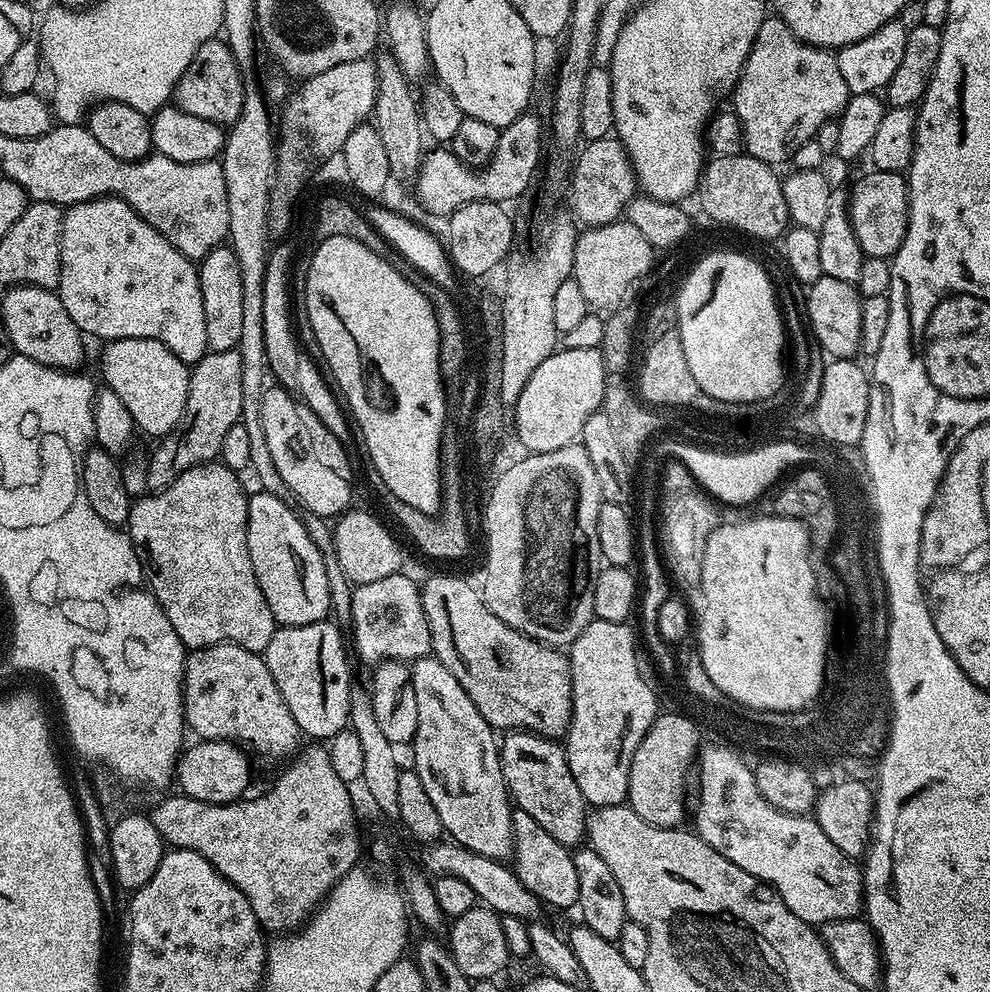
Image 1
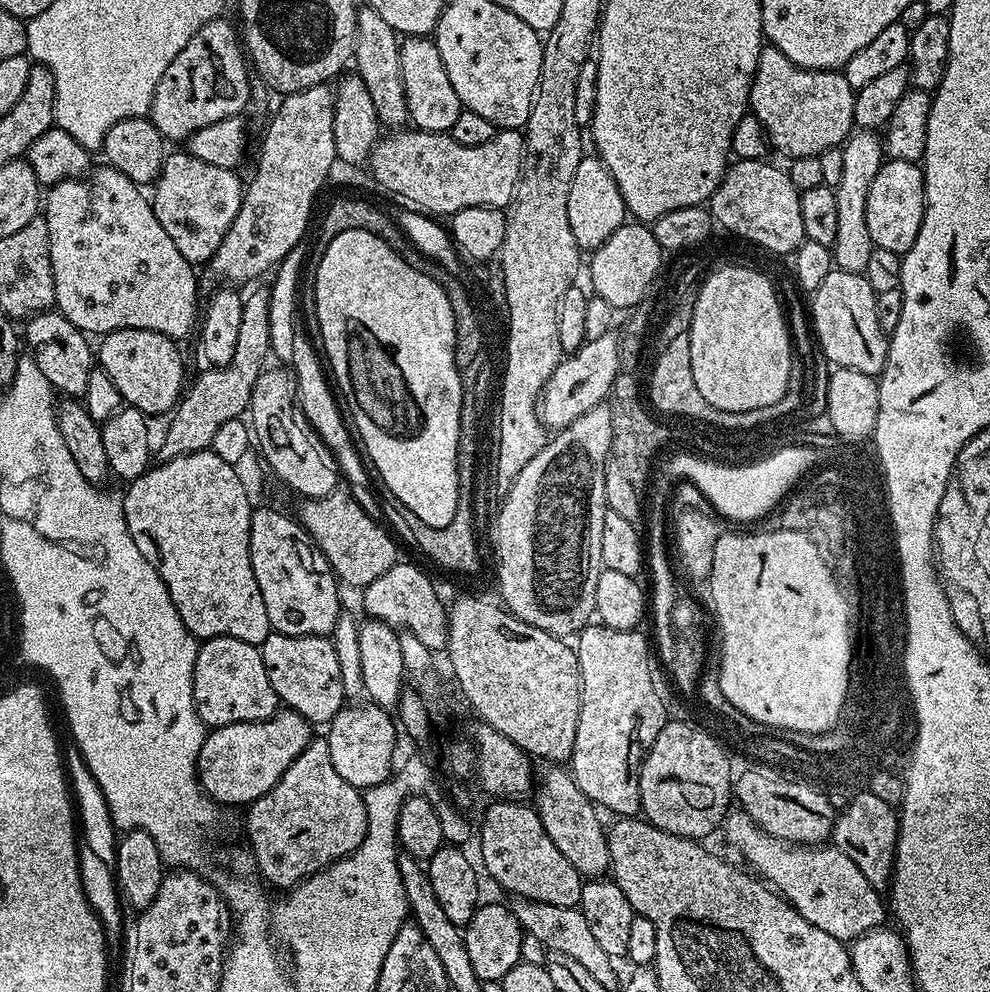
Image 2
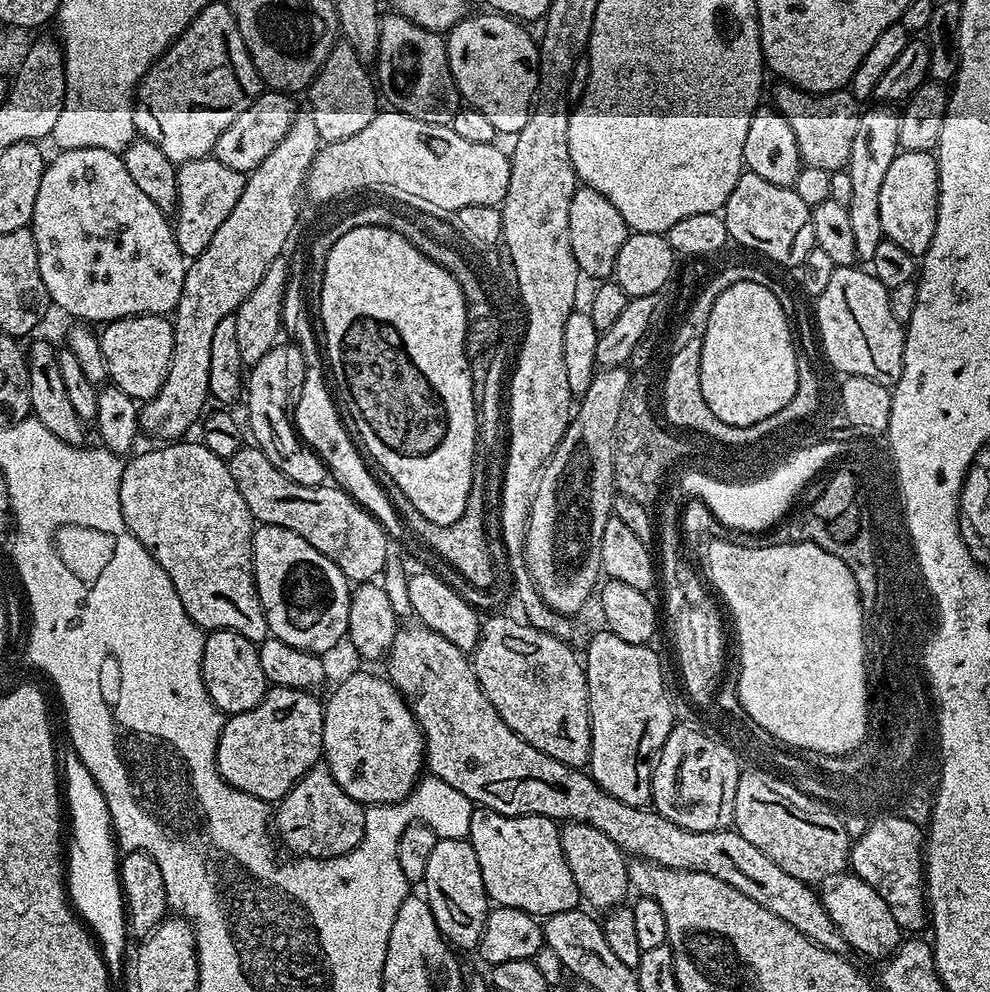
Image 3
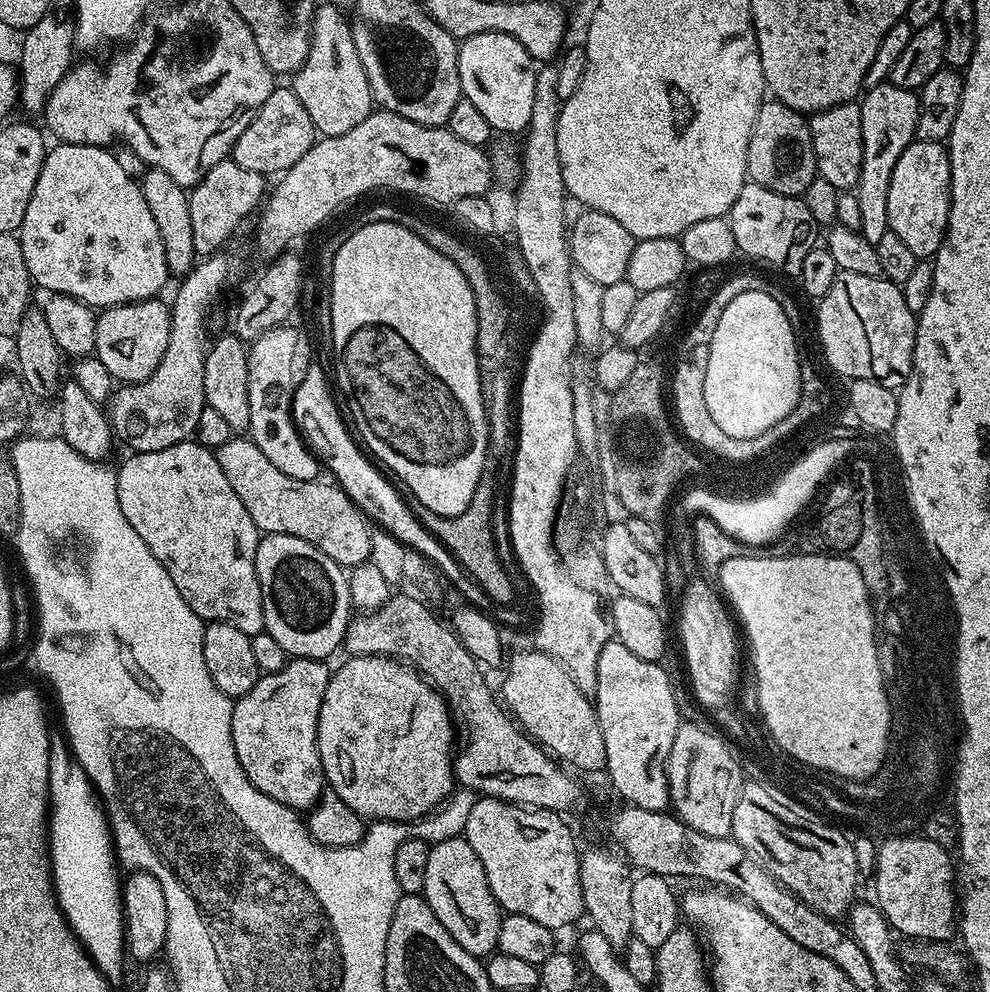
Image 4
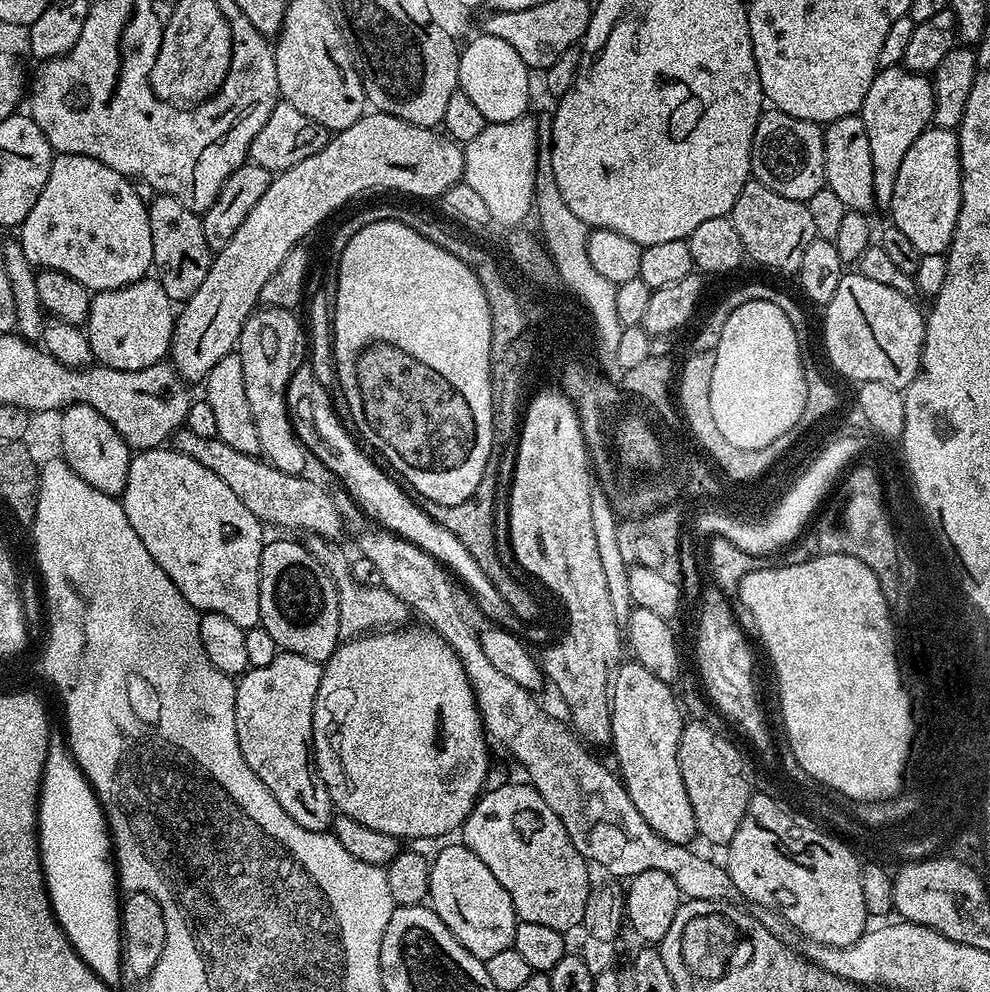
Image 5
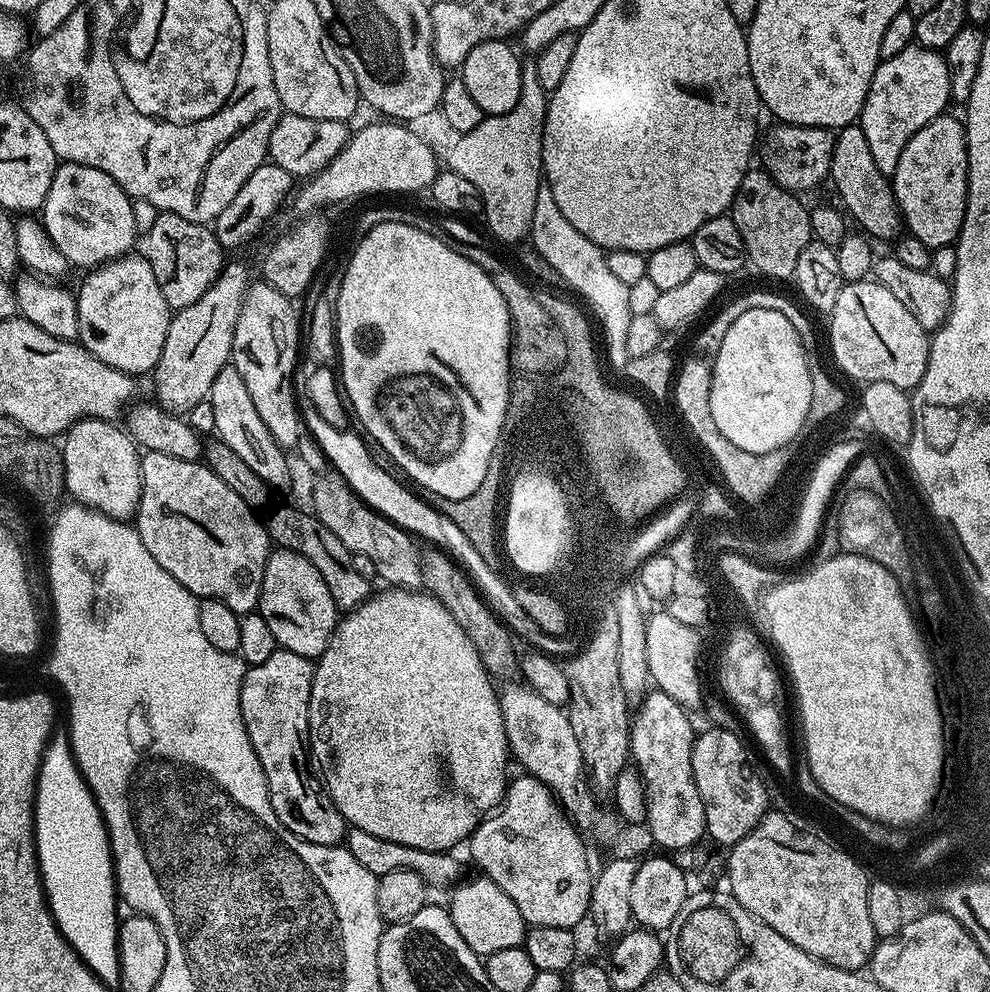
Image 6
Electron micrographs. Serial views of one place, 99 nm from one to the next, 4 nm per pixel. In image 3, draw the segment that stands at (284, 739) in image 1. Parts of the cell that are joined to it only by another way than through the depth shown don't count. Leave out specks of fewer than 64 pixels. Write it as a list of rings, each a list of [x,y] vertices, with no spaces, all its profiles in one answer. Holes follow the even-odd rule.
[[[209,631],[204,638],[202,678],[206,694],[214,706],[225,714],[254,710],[270,687],[266,674],[262,674],[260,649],[237,632]]]

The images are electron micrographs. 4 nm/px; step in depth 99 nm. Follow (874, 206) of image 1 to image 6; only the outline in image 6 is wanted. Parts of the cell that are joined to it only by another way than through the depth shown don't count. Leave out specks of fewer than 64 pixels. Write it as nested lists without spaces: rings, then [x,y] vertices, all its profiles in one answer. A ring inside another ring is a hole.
[[[948,115],[926,122],[906,142],[898,170],[890,177],[903,227],[931,249],[955,245],[968,201],[968,136],[963,123]]]

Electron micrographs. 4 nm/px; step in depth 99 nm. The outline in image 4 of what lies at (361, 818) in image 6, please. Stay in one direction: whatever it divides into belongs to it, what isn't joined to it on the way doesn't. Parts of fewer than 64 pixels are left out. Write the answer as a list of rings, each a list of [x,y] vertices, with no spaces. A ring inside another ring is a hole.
[[[353,656],[345,661],[337,672],[335,669],[329,675],[318,714],[318,754],[327,787],[335,792],[338,798],[342,798],[342,802],[346,802],[346,806],[350,806],[354,814],[368,822],[377,820],[411,822],[419,820],[421,816],[427,816],[429,812],[435,812],[454,791],[454,717],[447,700],[407,662],[401,662],[390,656]]]

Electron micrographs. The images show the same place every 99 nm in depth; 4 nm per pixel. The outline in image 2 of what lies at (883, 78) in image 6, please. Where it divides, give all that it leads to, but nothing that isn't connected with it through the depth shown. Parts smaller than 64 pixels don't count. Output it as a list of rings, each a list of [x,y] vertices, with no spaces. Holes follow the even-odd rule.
[[[856,130],[842,145],[842,182],[834,189],[837,202],[838,234],[831,244],[832,262],[839,271],[859,272],[866,270],[866,262],[870,262],[873,242],[870,230],[866,230],[866,196],[870,194],[870,182],[874,182],[874,174],[884,165],[884,145],[881,137],[872,130]]]

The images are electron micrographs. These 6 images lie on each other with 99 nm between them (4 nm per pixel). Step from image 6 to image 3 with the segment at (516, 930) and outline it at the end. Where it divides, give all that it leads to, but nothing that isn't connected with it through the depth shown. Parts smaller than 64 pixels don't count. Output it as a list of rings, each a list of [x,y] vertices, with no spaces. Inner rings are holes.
[[[437,839],[426,865],[422,892],[445,940],[457,949],[475,949],[480,943],[482,930],[486,926],[490,901],[486,886],[482,882],[478,854],[474,854],[467,840]]]

